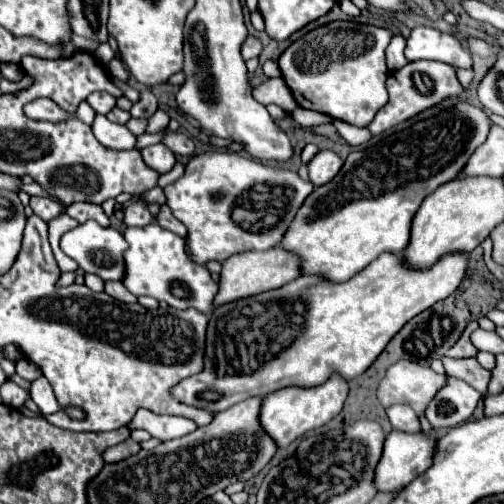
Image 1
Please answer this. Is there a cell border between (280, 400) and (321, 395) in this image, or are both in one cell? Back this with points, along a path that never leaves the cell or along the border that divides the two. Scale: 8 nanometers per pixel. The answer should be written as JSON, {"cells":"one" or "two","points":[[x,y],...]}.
{"cells":"one","points":[[297,407]]}

